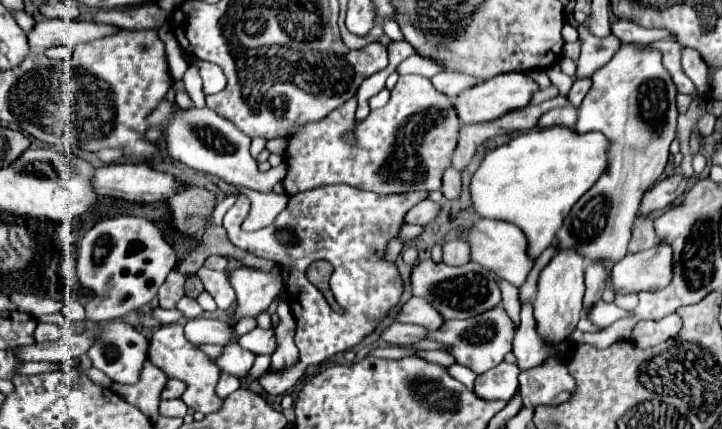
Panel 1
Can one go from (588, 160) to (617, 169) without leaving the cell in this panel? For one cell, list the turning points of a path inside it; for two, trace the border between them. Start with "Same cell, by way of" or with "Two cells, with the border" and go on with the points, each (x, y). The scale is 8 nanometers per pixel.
Two cells, with the border (579, 199), (597, 182), (602, 172), (605, 172), (607, 168), (606, 152), (608, 149), (608, 139), (597, 130), (580, 134), (574, 129)

